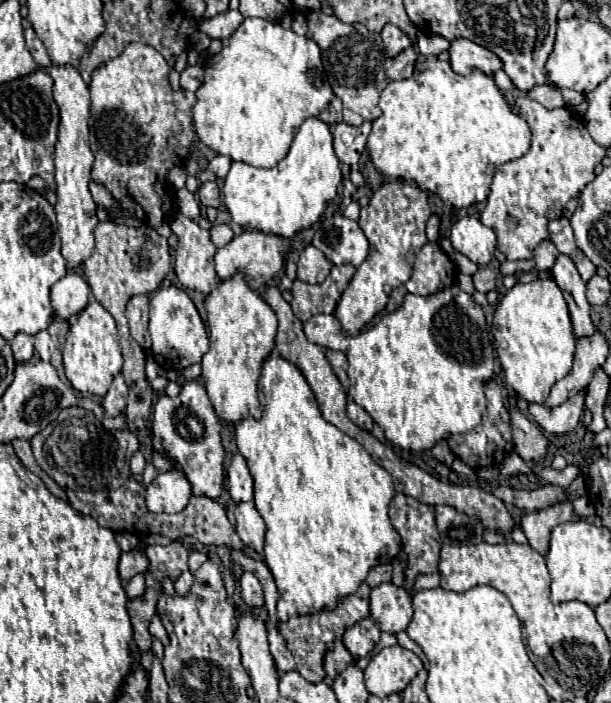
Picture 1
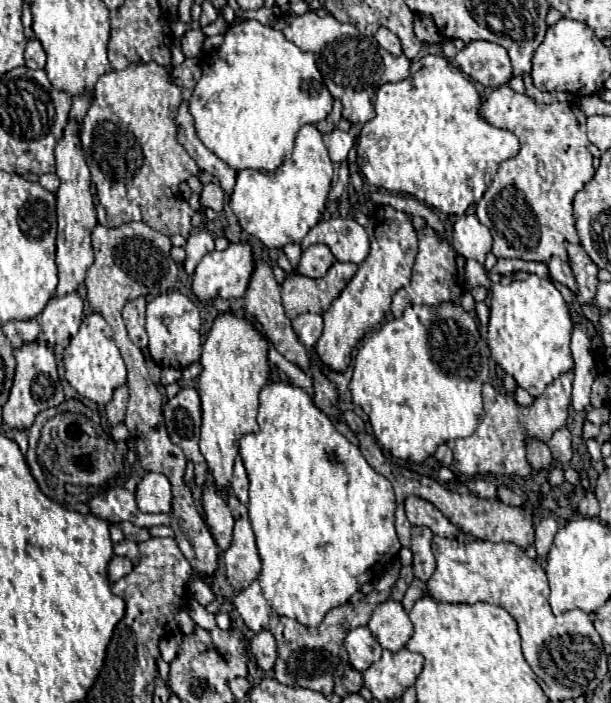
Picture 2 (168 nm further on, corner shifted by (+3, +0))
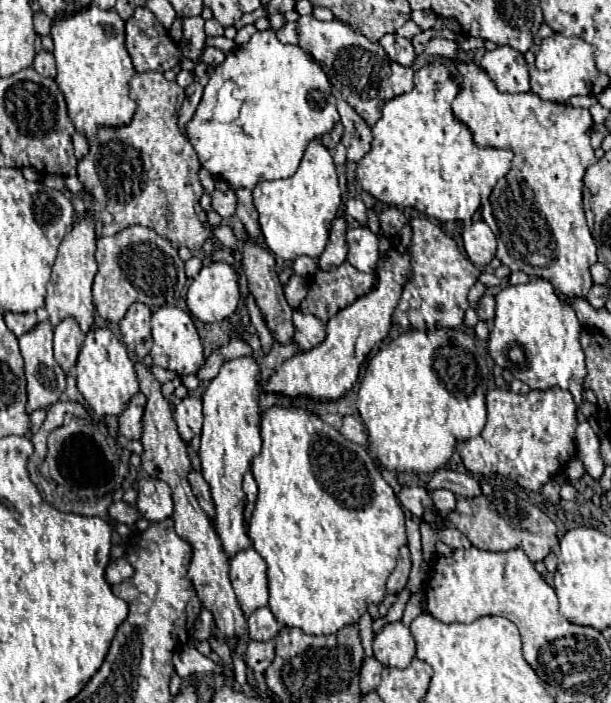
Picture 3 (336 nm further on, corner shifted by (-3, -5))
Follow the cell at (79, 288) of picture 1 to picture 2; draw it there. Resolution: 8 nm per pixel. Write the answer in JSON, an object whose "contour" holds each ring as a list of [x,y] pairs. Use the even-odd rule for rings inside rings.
{"contour":[[[78,291],[68,293],[64,297],[52,297],[40,315],[42,333],[48,343],[62,343],[76,335],[82,323],[84,301]]]}

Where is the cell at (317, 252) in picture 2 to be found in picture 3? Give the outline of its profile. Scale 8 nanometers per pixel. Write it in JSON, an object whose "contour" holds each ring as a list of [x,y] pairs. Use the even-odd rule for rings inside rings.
{"contour":[[[336,218],[332,224],[332,230],[330,230],[328,244],[326,244],[322,256],[318,258],[320,268],[326,268],[326,270],[338,268],[338,264],[342,264],[346,260],[346,252],[348,252],[346,230],[348,230],[346,218]]]}

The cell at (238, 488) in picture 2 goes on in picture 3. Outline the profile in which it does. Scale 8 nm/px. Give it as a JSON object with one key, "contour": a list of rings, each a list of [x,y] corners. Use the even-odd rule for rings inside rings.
{"contour":[[[246,472],[246,474],[244,474],[244,492],[246,492],[246,496],[248,496],[248,502],[250,502],[250,504],[252,504],[252,502],[256,502],[258,486],[256,486],[256,482],[254,482],[252,472]]]}

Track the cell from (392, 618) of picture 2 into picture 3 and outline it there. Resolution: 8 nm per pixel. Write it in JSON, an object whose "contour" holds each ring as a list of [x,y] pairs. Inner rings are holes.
{"contour":[[[392,622],[374,638],[374,658],[386,668],[406,668],[416,656],[416,644],[402,622]]]}

